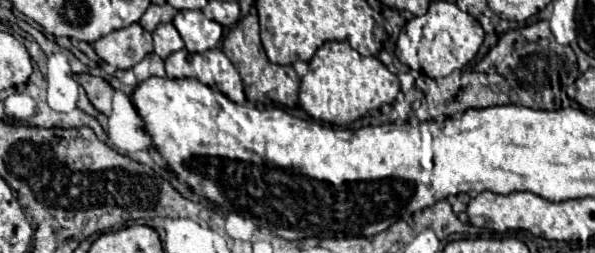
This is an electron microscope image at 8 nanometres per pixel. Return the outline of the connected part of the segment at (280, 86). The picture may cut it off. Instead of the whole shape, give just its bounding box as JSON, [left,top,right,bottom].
[223,16,299,108]

